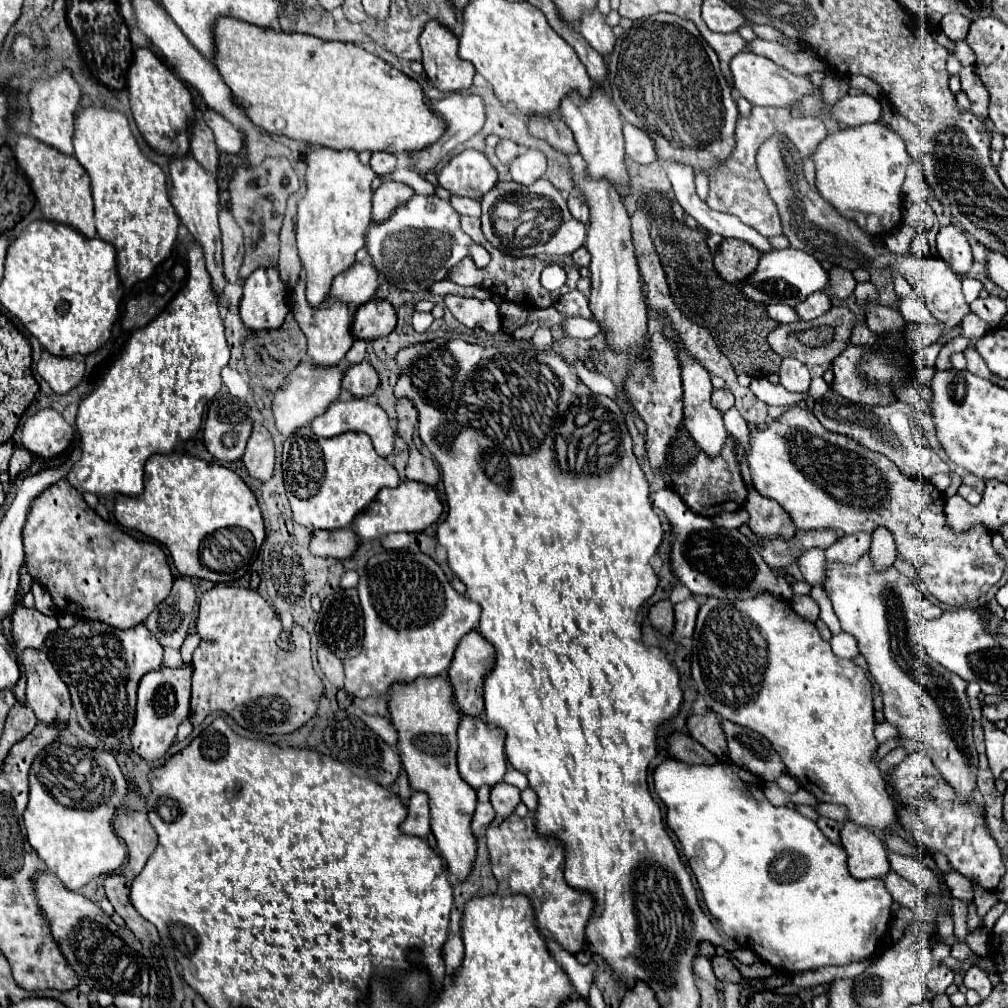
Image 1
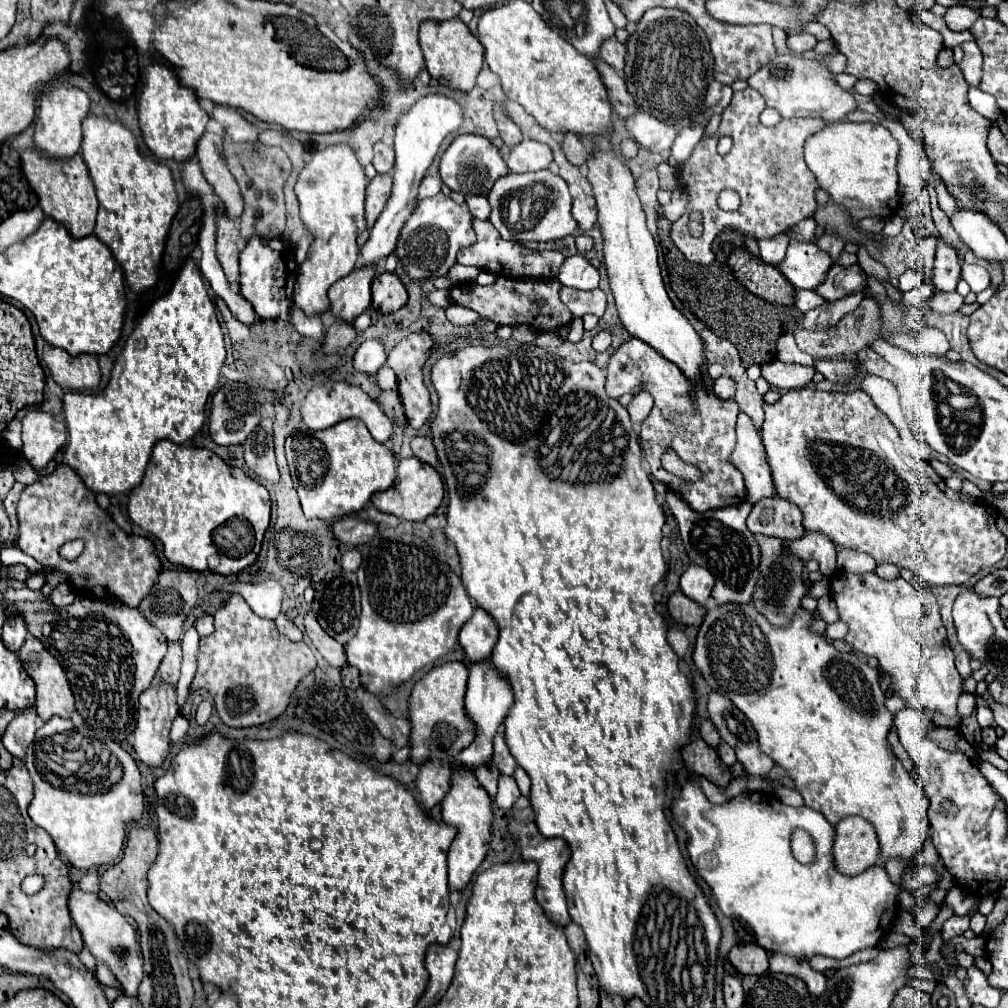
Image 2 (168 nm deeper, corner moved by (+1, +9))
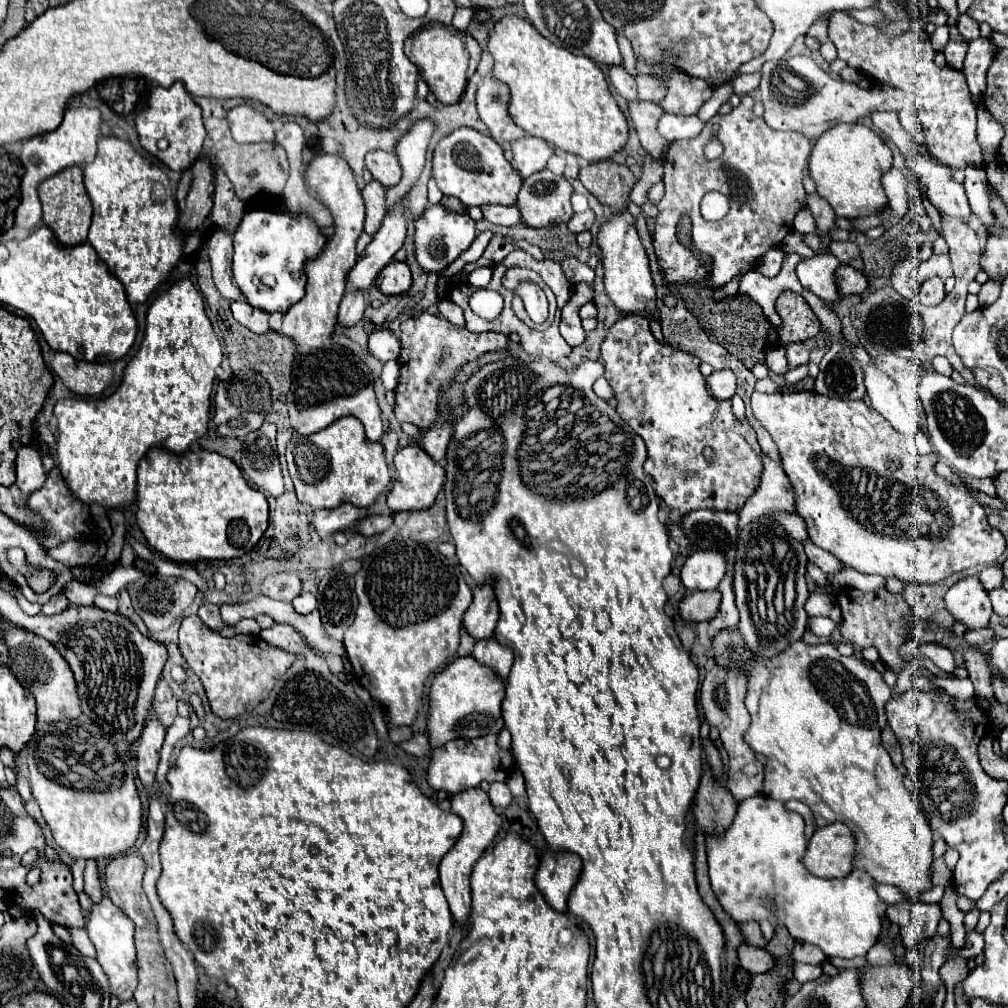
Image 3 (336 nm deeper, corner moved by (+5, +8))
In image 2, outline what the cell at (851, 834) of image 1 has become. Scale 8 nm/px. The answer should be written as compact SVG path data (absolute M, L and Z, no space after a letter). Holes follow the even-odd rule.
M845 817L835 827L833 857L835 865L845 875L859 875L879 863L879 841L871 823L863 817Z

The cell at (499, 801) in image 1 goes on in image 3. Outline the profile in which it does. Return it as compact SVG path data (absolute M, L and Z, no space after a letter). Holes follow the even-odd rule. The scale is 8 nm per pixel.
M493 782L491 788L489 788L489 798L491 798L491 804L493 806L499 806L499 808L505 808L511 804L513 796L511 796L511 790L505 782Z

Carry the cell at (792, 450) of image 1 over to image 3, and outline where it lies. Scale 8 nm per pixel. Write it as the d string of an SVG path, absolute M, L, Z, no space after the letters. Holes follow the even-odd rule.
M753 392L751 396L751 408L753 414L759 418L759 422L767 428L767 432L771 434L771 438L775 440L779 452L781 452L781 462L783 462L783 470L789 476L793 488L795 488L795 496L797 496L797 514L805 520L809 538L823 550L835 554L845 566L855 568L863 574L879 574L883 578L899 578L901 582L911 582L911 584L933 584L939 582L955 572L961 572L965 568L975 568L979 564L989 564L995 562L1003 552L1005 552L1005 538L1003 534L993 528L987 522L985 510L983 506L967 492L965 486L955 486L949 480L945 480L943 476L939 476L935 472L935 464L937 464L937 456L935 454L927 454L927 456L913 456L909 452L905 452L899 446L899 434L897 430L891 428L891 424L879 416L875 410L871 410L863 400L837 400L837 398L829 398L829 396L821 396L817 392L775 392L775 394L761 394L761 392Z

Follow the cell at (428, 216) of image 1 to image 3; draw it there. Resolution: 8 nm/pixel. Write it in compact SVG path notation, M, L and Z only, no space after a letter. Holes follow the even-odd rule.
M441 204L427 208L421 218L415 220L415 254L421 268L427 272L445 270L461 252L465 252L477 236L475 222L469 214L449 214Z

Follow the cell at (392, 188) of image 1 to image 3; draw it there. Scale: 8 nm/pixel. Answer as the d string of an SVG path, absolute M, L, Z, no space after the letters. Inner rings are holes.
M371 180L361 190L361 196L365 200L365 210L367 210L365 232L369 236L373 236L379 230L379 226L383 222L383 216L385 216L385 188L377 180Z

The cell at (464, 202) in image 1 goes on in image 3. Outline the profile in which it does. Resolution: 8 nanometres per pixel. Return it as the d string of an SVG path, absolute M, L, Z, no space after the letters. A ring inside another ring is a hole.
M485 206L483 208L485 220L491 224L501 224L501 226L515 226L521 224L521 212L513 206Z

